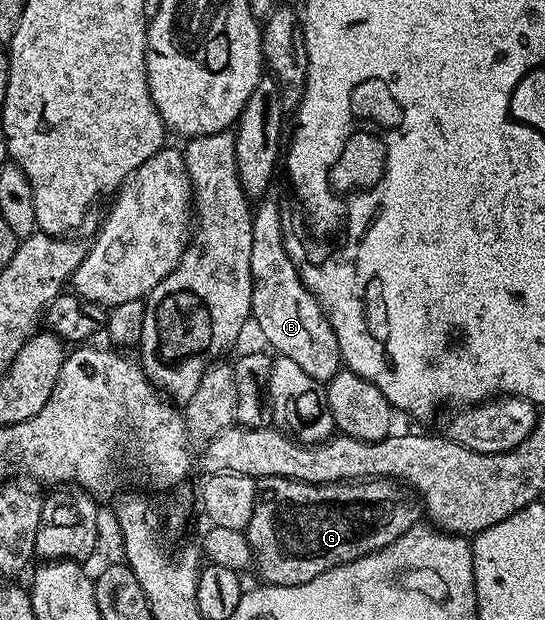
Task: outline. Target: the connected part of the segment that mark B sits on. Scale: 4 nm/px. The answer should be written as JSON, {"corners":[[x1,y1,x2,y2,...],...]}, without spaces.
{"corners":[[265,197,256,204,253,212,253,224,251,225,251,281,253,282,253,314,252,322,257,322,261,335,274,347,274,352,283,357,291,357,307,377,311,377,317,383,328,384,331,377,335,377,337,371,342,370,341,350,339,341,329,324,329,318,325,316,324,309,319,301,303,285,291,257,287,253,285,243,281,239,281,207,271,197]]}

